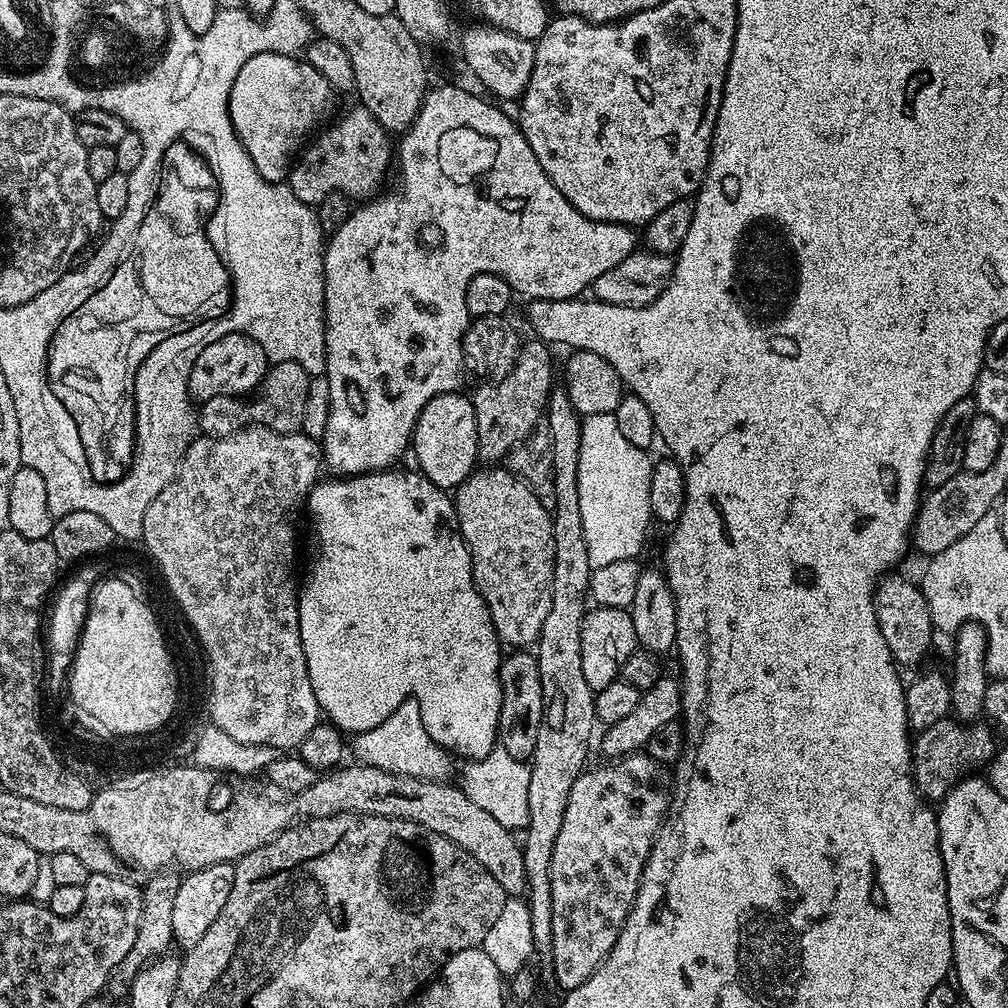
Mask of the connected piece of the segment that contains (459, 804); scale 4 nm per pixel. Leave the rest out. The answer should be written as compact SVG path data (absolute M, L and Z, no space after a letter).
M352 762L347 766L341 766L331 774L321 775L310 787L302 790L295 797L296 808L301 812L301 817L315 818L318 816L337 816L339 812L361 812L364 816L389 816L399 820L418 822L434 834L442 834L450 842L454 842L462 850L466 850L490 874L494 874L498 886L502 886L505 897L520 898L528 891L528 875L526 874L526 862L524 861L524 849L517 833L502 826L491 814L486 814L477 803L472 802L464 792L463 787L452 785L452 782L441 782L438 780L419 780L413 776L394 774L386 770L378 770L369 764Z

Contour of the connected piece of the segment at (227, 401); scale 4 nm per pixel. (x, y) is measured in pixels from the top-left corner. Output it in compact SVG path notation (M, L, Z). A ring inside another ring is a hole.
M282 362L272 364L263 382L260 383L258 395L255 397L256 408L252 404L244 404L243 399L234 396L215 396L203 401L198 408L198 428L205 436L229 436L238 429L255 423L275 432L299 432L302 426L302 414L306 393L310 391L310 377L298 362ZM256 412L256 417L252 417Z

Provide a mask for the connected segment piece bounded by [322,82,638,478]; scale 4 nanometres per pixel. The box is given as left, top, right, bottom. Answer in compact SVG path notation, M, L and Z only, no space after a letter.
M448 82L448 84L442 85L441 88L435 88L436 87L433 87L431 91L425 95L424 104L420 107L420 113L416 116L416 121L412 123L411 128L399 137L398 168L400 164L400 189L398 189L397 192L385 191L383 194L377 195L375 198L353 207L348 213L346 222L342 222L342 226L338 226L338 230L331 233L326 240L326 247L324 249L324 371L330 382L330 419L326 421L326 434L322 441L322 460L327 467L329 464L329 466L336 471L333 473L340 478L361 476L367 472L383 472L391 469L393 465L395 465L392 463L394 463L404 451L406 453L409 451L412 431L416 428L416 419L418 419L421 410L426 406L426 402L430 402L430 398L434 398L443 392L455 392L465 387L463 384L464 376L466 377L466 369L464 366L462 341L464 340L464 332L468 329L470 323L468 314L468 287L474 277L478 274L493 272L495 276L504 277L504 281L512 288L513 293L520 294L520 292L529 292L527 294L529 297L542 300L570 300L587 293L589 289L591 289L593 282L598 278L598 274L606 274L606 270L614 270L614 266L618 266L618 262L622 262L622 258L626 258L631 252L637 251L638 248L637 233L635 236L635 234L632 233L635 231L633 231L629 225L587 220L581 212L574 210L572 203L561 194L558 190L558 186L554 186L552 179L542 170L542 166L538 162L534 150L530 150L530 142L526 142L526 138L520 132L517 121L513 119L513 117L511 120L502 109L495 108L492 104L487 104L487 99L485 99L484 96L466 94L466 90L457 88L455 83Z

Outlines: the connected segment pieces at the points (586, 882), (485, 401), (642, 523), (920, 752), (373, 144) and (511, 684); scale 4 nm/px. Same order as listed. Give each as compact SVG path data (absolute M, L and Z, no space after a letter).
M641 750L630 756L621 756L611 762L604 762L601 768L589 767L580 773L580 777L574 782L574 790L570 790L570 798L566 802L566 814L562 818L562 830L558 830L558 842L554 844L554 858L550 862L552 905L554 906L554 938L552 939L552 974L555 983L560 983L565 993L582 986L594 970L610 954L614 942L618 942L618 934L626 922L626 918L632 909L634 898L640 889L640 879L644 873L646 862L652 853L652 847L656 842L656 836L660 833L660 827L671 809L674 799L674 776L669 765L650 758L647 751Z
M532 338L529 344L527 341L521 347L518 358L506 378L481 383L479 385L481 388L477 392L473 391L471 393L472 405L474 406L474 422L478 422L478 446L476 447L476 455L481 461L503 461L507 457L508 452L514 450L514 446L518 446L531 432L536 431L548 407L548 396L554 391L554 384L552 384L551 351L553 352L553 349L545 341L539 338Z
M594 414L581 419L578 506L582 509L582 530L586 530L586 550L593 568L636 560L644 548L652 520L650 474L654 460L648 455L622 435L615 415Z
M945 718L934 722L934 726L923 729L919 733L920 737L915 737L912 746L912 779L916 781L916 791L921 796L932 802L939 802L948 795L950 789L960 780L969 775L970 770L976 770L979 764L987 765L992 757L998 751L998 736L987 723L976 724L980 722L961 722L956 718Z
M362 106L355 107L337 124L330 125L324 133L321 131L293 163L286 183L302 203L318 205L335 192L360 202L375 197L385 187L383 184L388 176L388 167L394 164L393 137L387 128L380 125L378 118L370 114L370 110Z
M528 650L513 651L513 656L505 655L500 662L500 683L504 685L504 697L500 707L499 747L506 749L518 761L527 761L538 742L538 726L542 726L544 717L544 695L542 694L542 678L538 674L538 662L535 655Z

